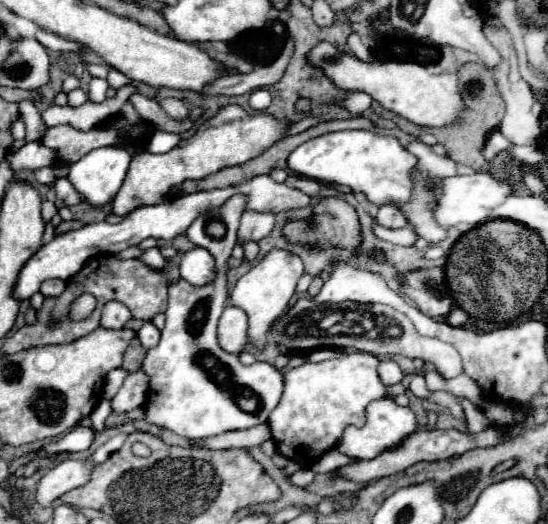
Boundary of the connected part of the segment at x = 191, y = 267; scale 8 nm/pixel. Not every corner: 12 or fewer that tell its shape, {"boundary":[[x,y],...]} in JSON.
{"boundary":[[193,247],[181,257],[181,277],[191,285],[213,281],[213,257]]}

